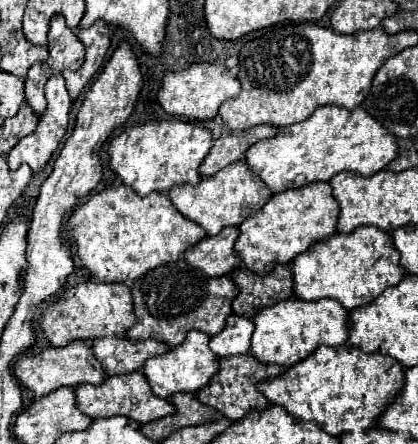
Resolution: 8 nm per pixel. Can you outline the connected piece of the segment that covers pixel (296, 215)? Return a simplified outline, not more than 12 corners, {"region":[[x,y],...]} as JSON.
{"region":[[332,187],[276,193],[236,253],[266,275],[336,235]]}

